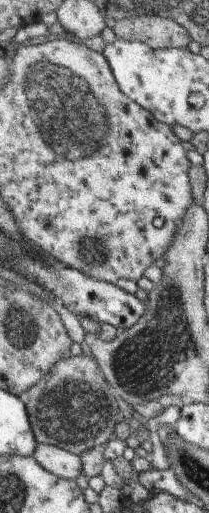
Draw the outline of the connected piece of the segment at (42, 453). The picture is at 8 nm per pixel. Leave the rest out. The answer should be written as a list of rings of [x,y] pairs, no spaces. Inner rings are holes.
[[[39,444],[33,456],[45,466],[45,469],[58,476],[75,480],[84,473],[82,456],[68,449],[53,444]]]

